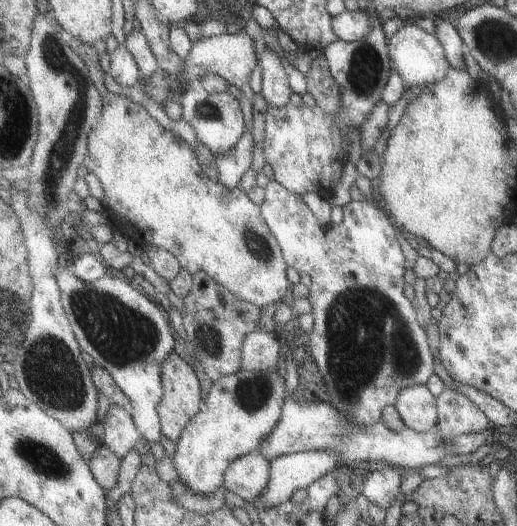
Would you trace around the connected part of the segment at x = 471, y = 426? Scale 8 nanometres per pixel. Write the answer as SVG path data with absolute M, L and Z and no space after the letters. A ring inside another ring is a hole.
M445 387L436 397L437 430L443 440L451 440L461 434L481 434L489 430L491 422L481 410L463 394Z

